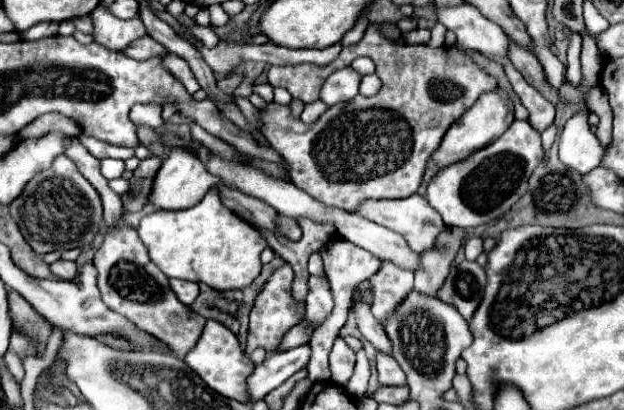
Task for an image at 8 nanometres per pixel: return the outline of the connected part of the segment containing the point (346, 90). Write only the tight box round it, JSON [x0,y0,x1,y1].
[320,68,362,106]

